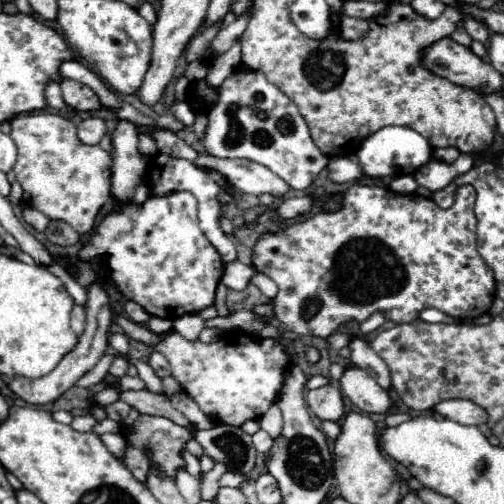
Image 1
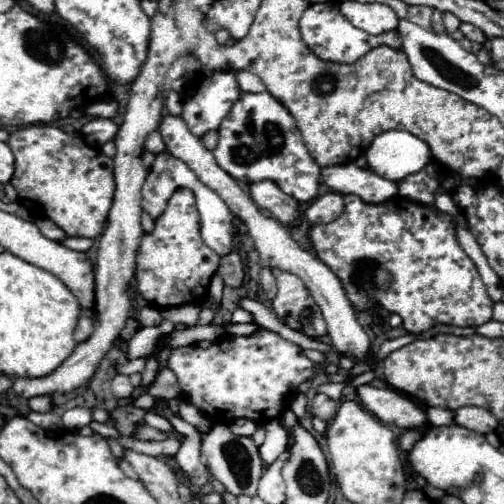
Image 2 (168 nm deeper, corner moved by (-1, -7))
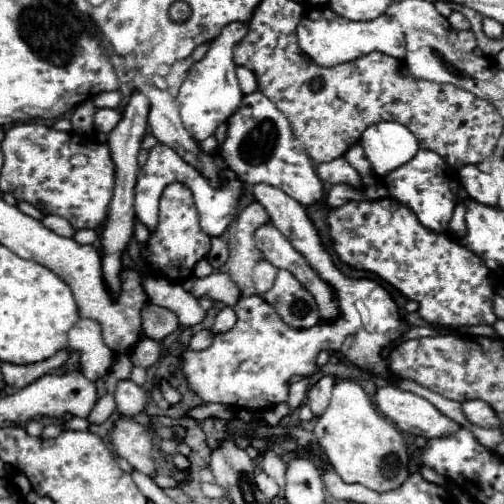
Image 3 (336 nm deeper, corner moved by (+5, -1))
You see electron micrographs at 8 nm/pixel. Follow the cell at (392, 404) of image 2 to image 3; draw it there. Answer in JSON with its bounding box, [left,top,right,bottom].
[372,385,460,439]

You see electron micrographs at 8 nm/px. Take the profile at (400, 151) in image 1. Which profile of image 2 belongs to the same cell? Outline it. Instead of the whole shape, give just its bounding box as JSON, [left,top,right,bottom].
[366,131,432,181]

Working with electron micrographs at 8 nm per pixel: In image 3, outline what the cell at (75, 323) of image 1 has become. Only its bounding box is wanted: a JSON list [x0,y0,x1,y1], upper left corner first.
[68,319,114,381]

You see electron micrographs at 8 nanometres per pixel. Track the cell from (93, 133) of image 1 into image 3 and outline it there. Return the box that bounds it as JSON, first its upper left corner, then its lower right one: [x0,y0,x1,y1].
[94,109,120,133]

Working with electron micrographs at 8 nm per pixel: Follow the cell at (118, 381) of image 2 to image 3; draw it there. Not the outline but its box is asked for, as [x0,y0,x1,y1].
[114,379,146,415]

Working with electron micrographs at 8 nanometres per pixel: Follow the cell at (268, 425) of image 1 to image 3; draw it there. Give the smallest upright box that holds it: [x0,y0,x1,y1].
[262,449,286,497]

